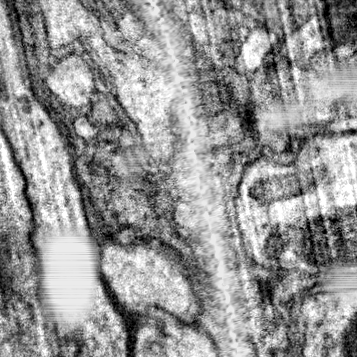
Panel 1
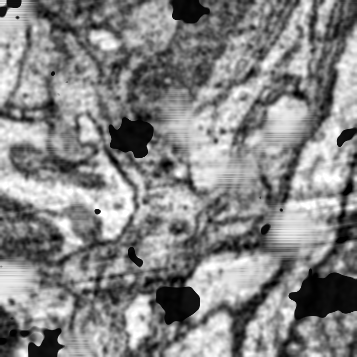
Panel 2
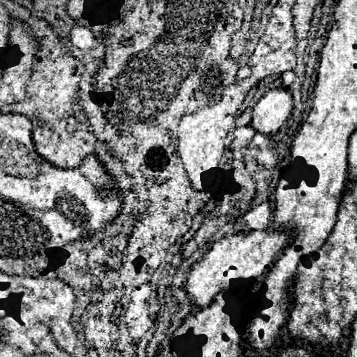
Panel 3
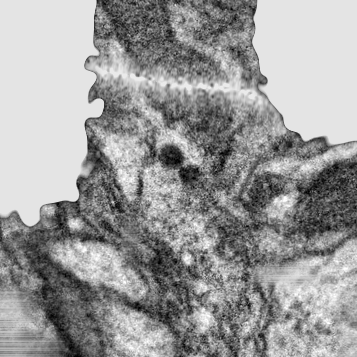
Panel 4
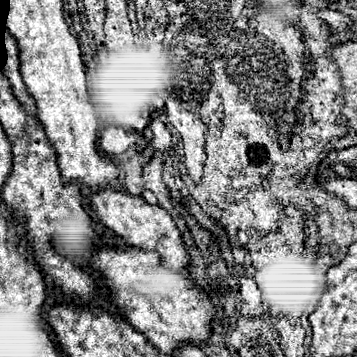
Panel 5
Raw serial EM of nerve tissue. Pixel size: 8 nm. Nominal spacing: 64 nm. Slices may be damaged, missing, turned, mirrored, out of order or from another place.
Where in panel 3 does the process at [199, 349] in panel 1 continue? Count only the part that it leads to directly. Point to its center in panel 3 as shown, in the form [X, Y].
[208, 351]

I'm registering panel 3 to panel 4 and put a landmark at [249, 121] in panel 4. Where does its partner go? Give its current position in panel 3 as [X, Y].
[74, 136]

